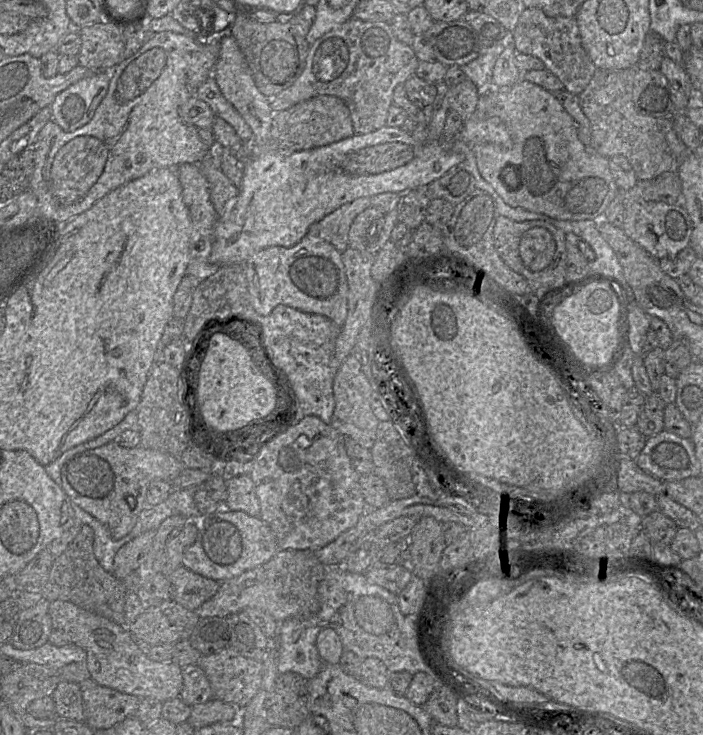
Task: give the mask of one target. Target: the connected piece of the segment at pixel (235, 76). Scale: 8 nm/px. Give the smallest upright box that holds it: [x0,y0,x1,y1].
[209,35,464,265]

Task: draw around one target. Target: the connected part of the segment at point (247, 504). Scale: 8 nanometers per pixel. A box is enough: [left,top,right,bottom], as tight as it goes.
[225,475,260,517]

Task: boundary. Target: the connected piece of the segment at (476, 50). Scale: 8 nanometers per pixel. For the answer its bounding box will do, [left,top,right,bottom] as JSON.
[422,18,481,67]

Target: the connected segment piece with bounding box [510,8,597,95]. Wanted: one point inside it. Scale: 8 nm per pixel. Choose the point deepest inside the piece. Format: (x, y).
(556, 41)

